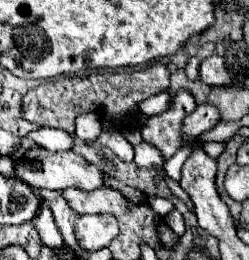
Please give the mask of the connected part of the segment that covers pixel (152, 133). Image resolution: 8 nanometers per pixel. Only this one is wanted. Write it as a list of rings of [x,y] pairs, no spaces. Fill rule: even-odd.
[[[179,90],[171,102],[171,108],[151,116],[141,128],[141,136],[147,144],[155,146],[165,160],[169,160],[183,144],[183,118],[197,108],[193,96],[185,90]]]

